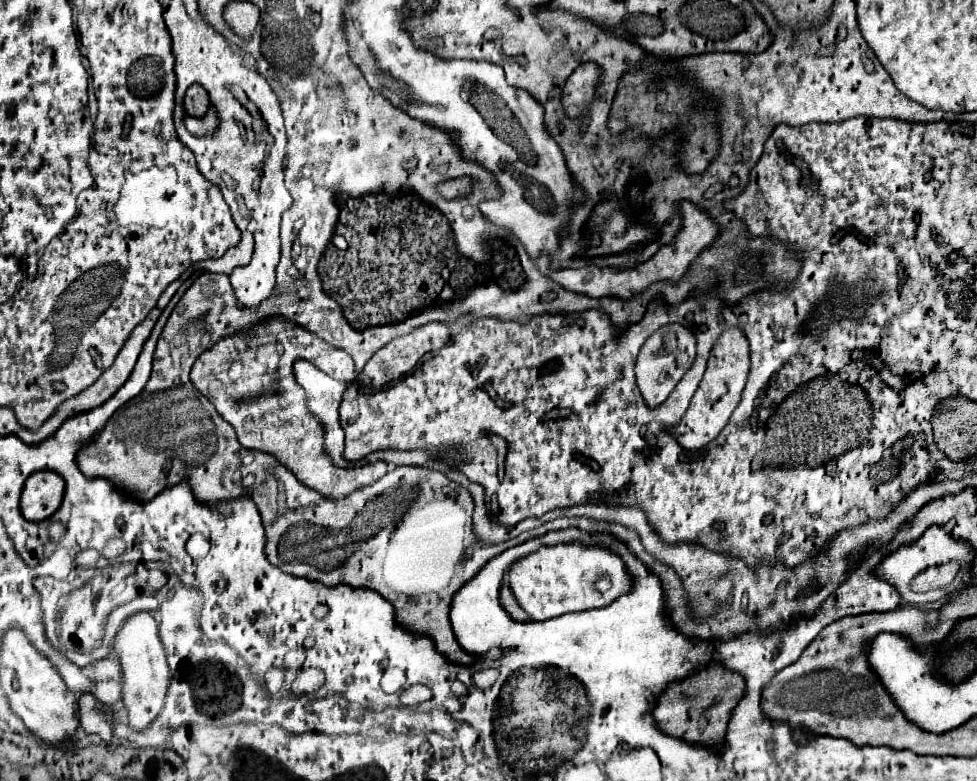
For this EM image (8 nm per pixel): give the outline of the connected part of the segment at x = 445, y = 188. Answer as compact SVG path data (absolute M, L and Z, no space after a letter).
M457 178L449 180L449 184L441 184L441 194L445 198L457 198L471 192L471 180L469 178Z

